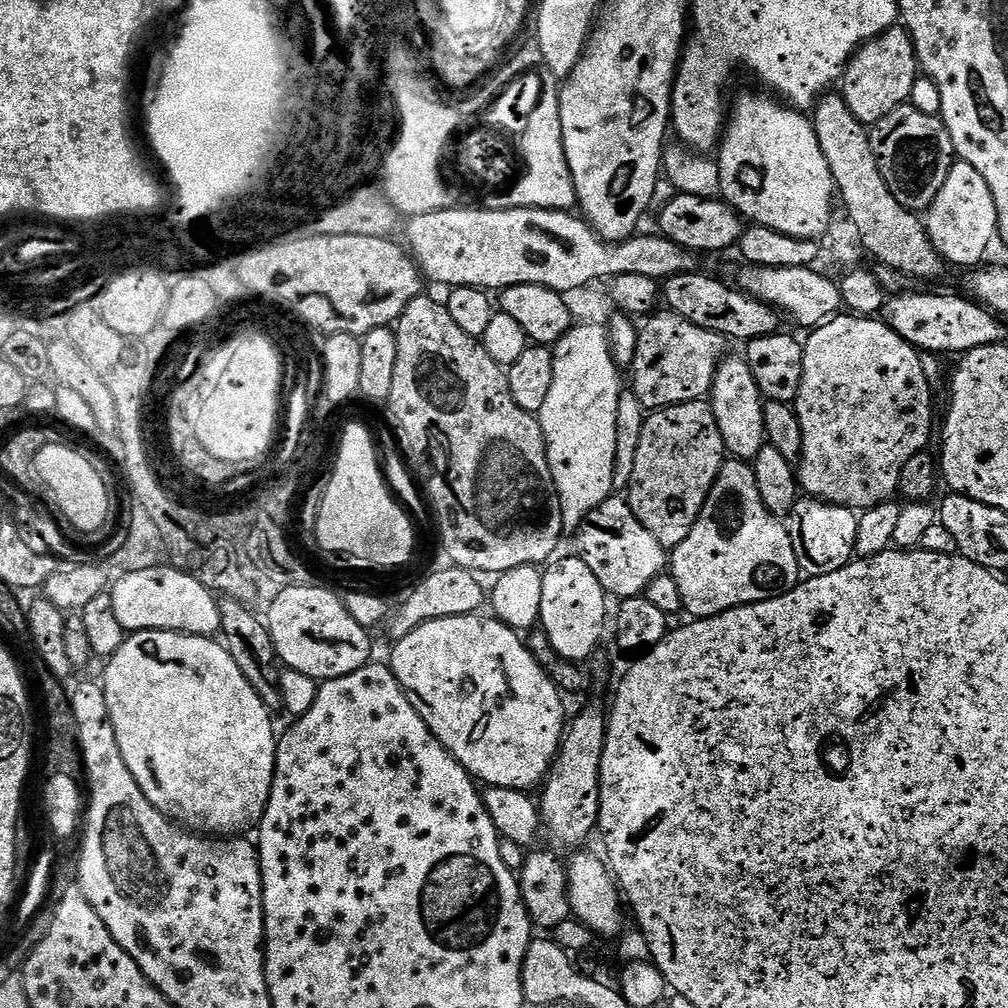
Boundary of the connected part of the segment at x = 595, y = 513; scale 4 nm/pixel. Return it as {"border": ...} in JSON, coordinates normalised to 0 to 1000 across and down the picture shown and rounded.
{"border":[[[608,490],[597,502],[585,506],[585,510],[570,528],[570,551],[575,553],[585,565],[589,565],[589,573],[597,577],[600,588],[607,593],[622,593],[639,589],[647,577],[660,570],[665,560],[665,548],[633,518],[629,506],[623,501],[618,491]]]}

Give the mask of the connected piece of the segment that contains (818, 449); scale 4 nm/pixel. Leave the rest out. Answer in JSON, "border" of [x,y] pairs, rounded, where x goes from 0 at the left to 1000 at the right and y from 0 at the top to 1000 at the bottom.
{"border":[[[830,312],[820,319],[805,326],[801,330],[802,337],[797,338],[798,343],[798,358],[796,359],[796,379],[794,380],[794,386],[790,392],[788,398],[788,404],[790,406],[790,414],[794,416],[794,426],[796,427],[796,442],[794,443],[794,451],[792,453],[792,480],[795,485],[798,484],[803,493],[809,494],[811,496],[816,496],[819,500],[829,500],[832,504],[844,504],[846,506],[858,506],[870,503],[875,499],[884,497],[886,493],[890,491],[893,487],[893,475],[895,475],[895,468],[899,462],[899,458],[903,458],[903,454],[907,454],[907,450],[918,447],[922,443],[921,436],[925,433],[925,393],[921,390],[921,373],[917,370],[917,361],[913,356],[915,356],[914,350],[910,346],[906,345],[904,341],[900,341],[894,333],[891,332],[883,324],[883,322],[873,315],[854,315],[848,312]]]}

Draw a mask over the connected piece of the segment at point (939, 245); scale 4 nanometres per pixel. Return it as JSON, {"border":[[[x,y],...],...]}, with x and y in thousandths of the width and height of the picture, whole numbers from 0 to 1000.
{"border":[[[953,158],[945,162],[938,182],[931,188],[931,196],[927,196],[921,205],[919,225],[929,250],[941,263],[949,262],[964,268],[972,262],[970,260],[979,252],[984,237],[987,239],[990,234],[990,204],[982,192],[982,185],[978,185],[978,177],[974,177],[966,165]]]}

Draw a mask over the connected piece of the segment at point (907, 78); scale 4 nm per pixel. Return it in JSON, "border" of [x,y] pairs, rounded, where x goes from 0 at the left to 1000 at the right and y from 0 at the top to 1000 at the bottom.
{"border":[[[890,26],[879,30],[874,36],[869,36],[866,40],[861,40],[849,49],[844,60],[841,61],[840,67],[837,68],[835,76],[835,94],[839,105],[843,105],[843,113],[851,117],[859,125],[867,125],[883,109],[893,107],[906,98],[905,90],[909,87],[909,71],[911,75],[911,61],[909,58],[909,47],[905,44],[905,37],[901,35],[901,29]]]}

